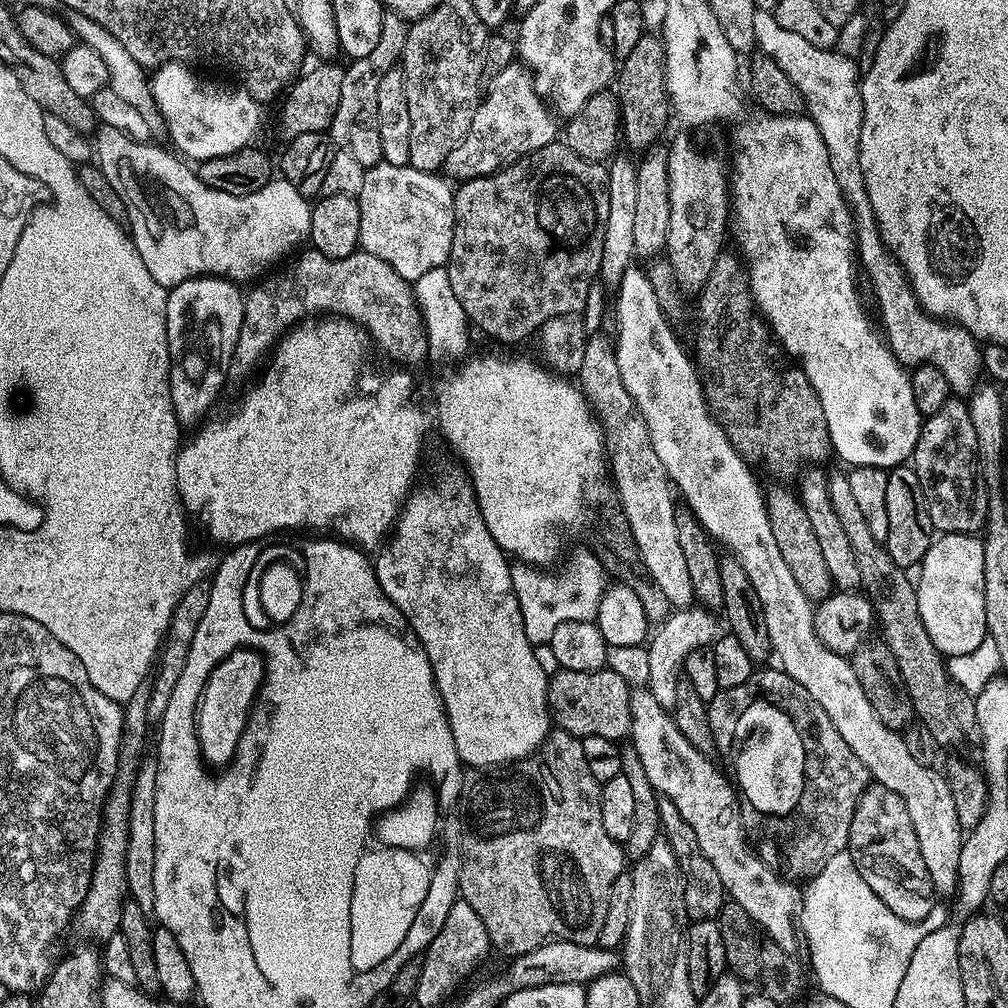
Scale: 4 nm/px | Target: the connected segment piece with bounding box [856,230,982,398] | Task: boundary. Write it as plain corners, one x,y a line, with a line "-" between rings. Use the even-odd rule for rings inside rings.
864,230
857,231
856,233
856,250
858,253
858,264
862,269
863,275
868,278
873,286
873,294
875,296
875,307
880,307
880,318
884,322
884,328
882,324
882,334
888,342
889,348
891,348
892,353
895,354
900,363
905,366
915,366
918,364
929,364
930,366
936,367
938,370
942,370
942,375
946,377
946,382
950,382
953,393
960,398
968,398
972,395
977,384
981,383
982,380
982,348
978,343
975,336
971,334
964,328
960,327
959,324
954,324
946,320
941,320
938,316
931,316
926,309
918,302
918,298
914,294
914,290
910,286
908,281
908,275
904,273
904,268
896,261
896,256
891,250
889,250
886,245
884,245
884,239
879,230
871,230
872,232
864,232

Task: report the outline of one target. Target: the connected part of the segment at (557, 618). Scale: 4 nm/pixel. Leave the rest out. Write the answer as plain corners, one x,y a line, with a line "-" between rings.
586,548
576,549
570,556
562,572
546,574
544,570
524,564
512,569
515,596
522,610
523,629
534,646
551,643
554,631
563,622
594,622
601,605
602,594
608,587
606,572
599,558

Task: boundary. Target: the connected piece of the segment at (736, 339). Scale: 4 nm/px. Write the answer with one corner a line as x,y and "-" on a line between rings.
735,251
732,252
721,252
718,262
714,262
714,270
710,270
706,278
706,286
698,294
700,334
696,340
694,360
702,377
708,409
722,430
726,430
732,445
745,460
761,460
765,470
776,476
772,478
788,482
792,475
795,477
805,466
823,465
823,460
833,455
826,414
822,410
822,402
818,402
818,394
814,394
814,386
810,386
803,370
790,362
772,335
768,321
756,309
748,281
748,269
743,259

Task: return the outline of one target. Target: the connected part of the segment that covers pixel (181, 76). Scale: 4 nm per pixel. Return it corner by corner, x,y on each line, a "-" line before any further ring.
173,62
161,64
159,68
151,73
150,83
152,85
152,97
156,103
156,110
164,119
166,136
172,139
171,147
181,157
192,162
203,162
229,156
249,147
260,128
261,101
255,100
242,86
231,88
228,84
211,84
208,80
199,80
189,65

